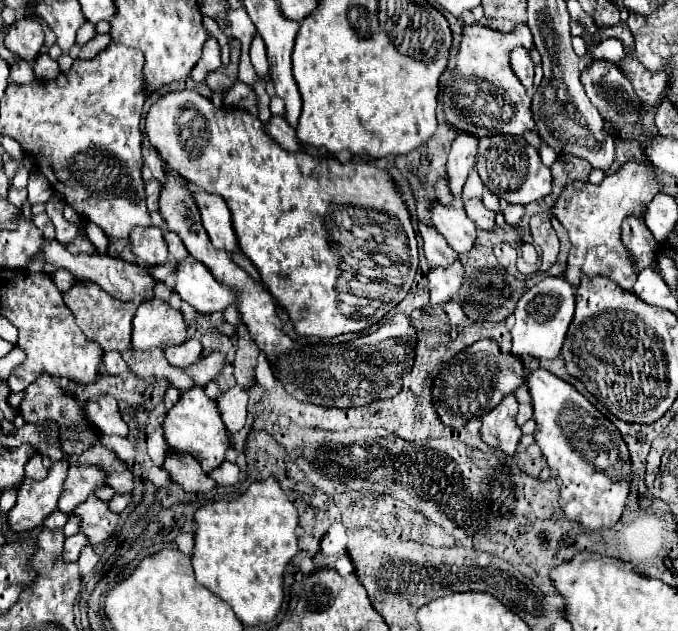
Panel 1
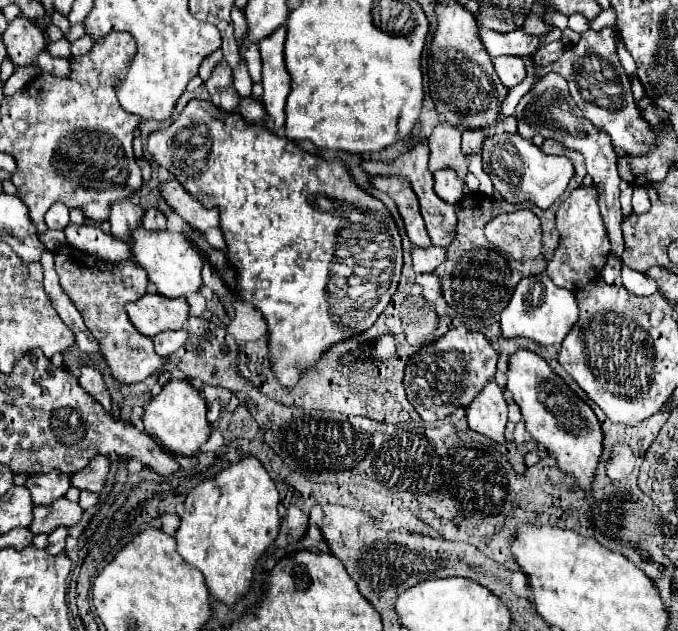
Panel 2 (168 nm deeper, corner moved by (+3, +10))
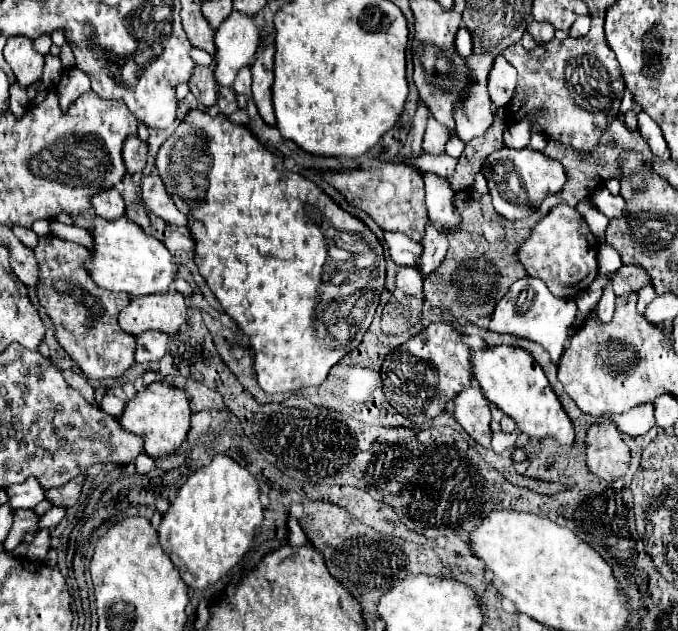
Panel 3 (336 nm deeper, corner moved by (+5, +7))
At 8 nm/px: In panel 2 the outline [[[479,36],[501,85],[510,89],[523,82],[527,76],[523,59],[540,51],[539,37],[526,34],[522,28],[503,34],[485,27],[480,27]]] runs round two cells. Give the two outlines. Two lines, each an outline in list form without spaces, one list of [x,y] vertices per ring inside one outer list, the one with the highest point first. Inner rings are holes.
[[[480,27],[479,36],[483,49],[486,49],[490,58],[500,55],[511,55],[518,58],[533,57],[541,49],[539,37],[526,34],[522,28],[503,34]]]
[[[500,55],[491,58],[497,77],[505,88],[513,88],[526,78],[527,72],[523,59],[511,55]]]

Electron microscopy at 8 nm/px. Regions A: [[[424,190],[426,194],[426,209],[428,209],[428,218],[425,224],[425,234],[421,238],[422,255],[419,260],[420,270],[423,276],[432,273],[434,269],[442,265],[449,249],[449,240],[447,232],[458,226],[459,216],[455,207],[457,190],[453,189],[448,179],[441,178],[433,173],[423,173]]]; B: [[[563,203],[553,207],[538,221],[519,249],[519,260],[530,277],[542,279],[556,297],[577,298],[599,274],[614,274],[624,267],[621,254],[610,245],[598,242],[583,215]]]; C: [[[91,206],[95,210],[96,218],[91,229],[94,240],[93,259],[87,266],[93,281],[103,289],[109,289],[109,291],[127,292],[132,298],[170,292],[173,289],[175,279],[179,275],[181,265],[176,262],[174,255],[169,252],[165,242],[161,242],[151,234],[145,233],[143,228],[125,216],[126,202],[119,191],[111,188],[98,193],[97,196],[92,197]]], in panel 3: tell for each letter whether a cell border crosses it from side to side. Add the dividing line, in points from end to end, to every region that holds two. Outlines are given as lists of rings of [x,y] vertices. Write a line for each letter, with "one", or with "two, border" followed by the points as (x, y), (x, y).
A: two, border (428, 218), (436, 226), (446, 233)
B: two, border (600, 244), (597, 249), (599, 273)
C: two, border (96, 216), (104, 220), (112, 220), (124, 216)

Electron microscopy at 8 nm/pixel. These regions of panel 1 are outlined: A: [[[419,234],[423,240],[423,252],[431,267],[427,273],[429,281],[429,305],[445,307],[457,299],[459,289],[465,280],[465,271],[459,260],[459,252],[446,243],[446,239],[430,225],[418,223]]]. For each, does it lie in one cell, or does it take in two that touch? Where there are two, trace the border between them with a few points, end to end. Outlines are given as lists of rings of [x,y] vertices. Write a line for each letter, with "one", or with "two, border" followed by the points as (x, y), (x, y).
A: two, border (458, 259), (447, 267), (431, 268)

